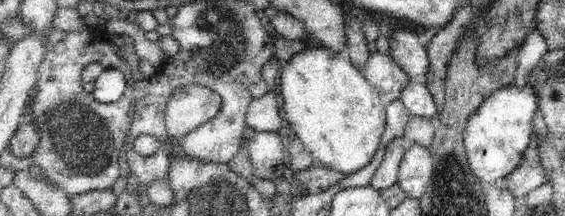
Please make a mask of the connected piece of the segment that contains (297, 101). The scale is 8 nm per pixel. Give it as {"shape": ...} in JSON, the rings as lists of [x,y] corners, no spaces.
{"shape":[[[322,47],[298,52],[288,64],[282,66],[279,80],[280,96],[284,100],[282,116],[317,164],[345,175],[364,170],[370,164],[386,126],[386,107],[380,99],[380,92],[371,86],[363,72],[356,69],[344,54],[335,54]]]}

